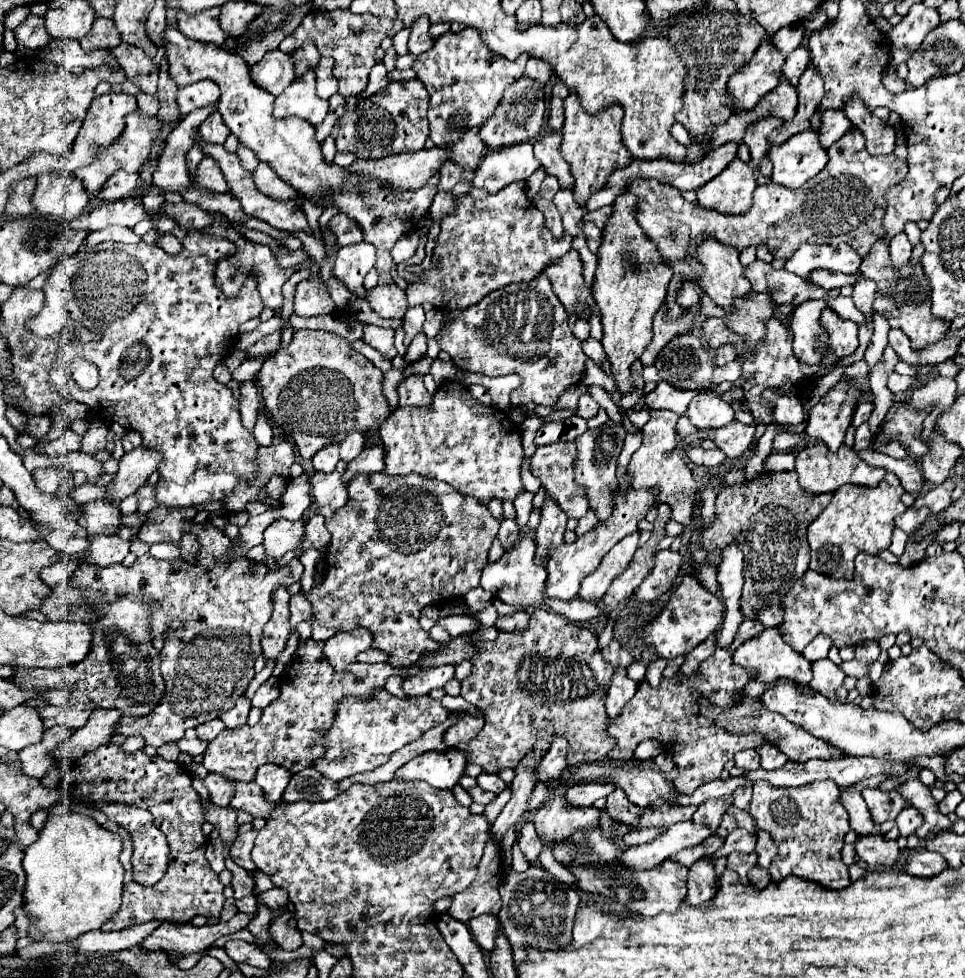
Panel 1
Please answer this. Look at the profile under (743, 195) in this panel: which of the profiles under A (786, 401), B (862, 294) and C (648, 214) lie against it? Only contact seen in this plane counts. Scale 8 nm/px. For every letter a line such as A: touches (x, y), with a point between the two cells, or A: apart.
A: apart
B: apart
C: touches (725, 212)

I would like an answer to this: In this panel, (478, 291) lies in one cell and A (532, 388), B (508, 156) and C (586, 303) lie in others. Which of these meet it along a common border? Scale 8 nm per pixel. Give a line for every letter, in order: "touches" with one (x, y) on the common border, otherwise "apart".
A: touches (500, 288)
B: touches (505, 186)
C: touches (556, 258)

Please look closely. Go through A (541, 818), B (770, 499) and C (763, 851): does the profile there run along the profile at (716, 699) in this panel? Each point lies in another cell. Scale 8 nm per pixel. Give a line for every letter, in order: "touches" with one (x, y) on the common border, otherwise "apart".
A: apart
B: touches (743, 572)
C: apart

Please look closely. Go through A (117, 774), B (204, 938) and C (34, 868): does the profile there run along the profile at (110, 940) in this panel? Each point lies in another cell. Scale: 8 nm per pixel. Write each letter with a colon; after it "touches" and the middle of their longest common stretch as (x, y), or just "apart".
A: touches (134, 925)
B: touches (152, 932)
C: touches (84, 933)

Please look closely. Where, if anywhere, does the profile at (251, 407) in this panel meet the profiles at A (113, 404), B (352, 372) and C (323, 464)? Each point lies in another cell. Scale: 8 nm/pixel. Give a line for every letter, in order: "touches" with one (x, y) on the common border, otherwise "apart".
A: touches (241, 418)
B: touches (259, 391)
C: apart

